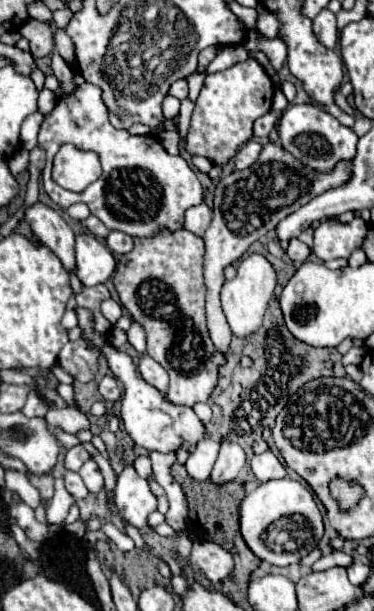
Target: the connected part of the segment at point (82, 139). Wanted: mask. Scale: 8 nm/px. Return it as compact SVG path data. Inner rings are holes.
M91 83L79 85L79 89L73 95L59 99L55 109L49 115L45 115L41 131L39 131L39 147L43 147L47 151L47 165L43 169L43 187L45 187L47 195L51 197L51 201L63 209L71 207L73 203L85 203L89 207L91 215L99 217L105 223L105 227L111 231L121 231L121 233L127 233L131 237L153 237L153 235L157 235L157 231L165 231L165 229L177 231L183 227L185 211L193 205L203 203L203 187L201 187L197 175L193 173L193 169L185 163L185 159L179 155L169 155L161 147L161 143L155 135L153 137L151 135L141 137L141 135L129 135L129 131L125 131L125 129L115 129L109 123L109 111L103 103L101 89L93 87ZM65 143L71 143L83 151L95 151L101 159L101 165L103 165L103 175L99 177L99 181L93 181L81 193L67 191L51 179L53 155Z

